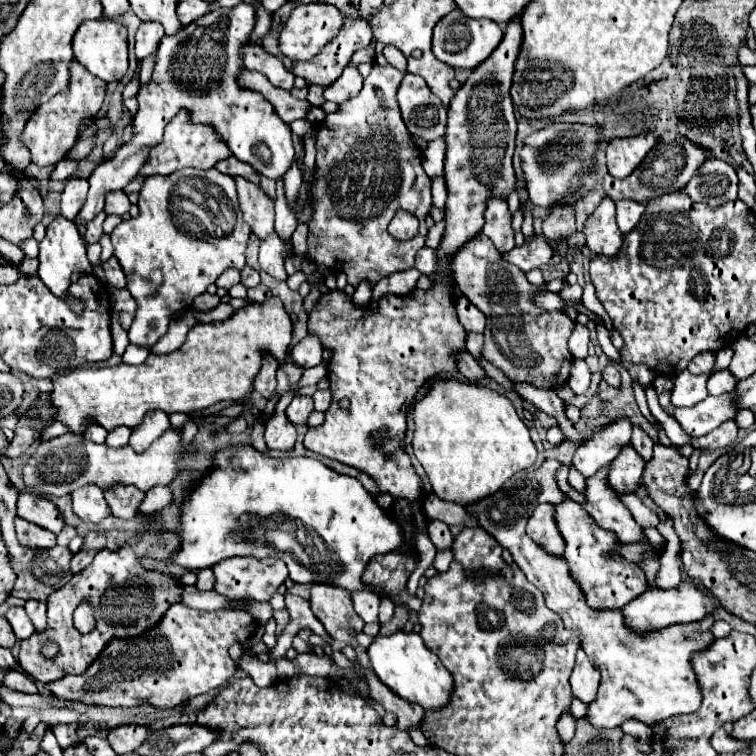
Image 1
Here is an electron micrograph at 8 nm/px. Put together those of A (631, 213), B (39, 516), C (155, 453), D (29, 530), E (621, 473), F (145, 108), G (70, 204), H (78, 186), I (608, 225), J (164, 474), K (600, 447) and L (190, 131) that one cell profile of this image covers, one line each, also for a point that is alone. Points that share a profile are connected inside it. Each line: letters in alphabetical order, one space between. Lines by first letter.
A
B
C J
D
E
F
G H
I
K
L

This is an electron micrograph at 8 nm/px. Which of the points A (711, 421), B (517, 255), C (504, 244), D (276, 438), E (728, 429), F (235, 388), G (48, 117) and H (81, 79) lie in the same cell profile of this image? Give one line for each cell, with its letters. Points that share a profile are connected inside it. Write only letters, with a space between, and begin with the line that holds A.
A
B
C
D
E
F
G H

